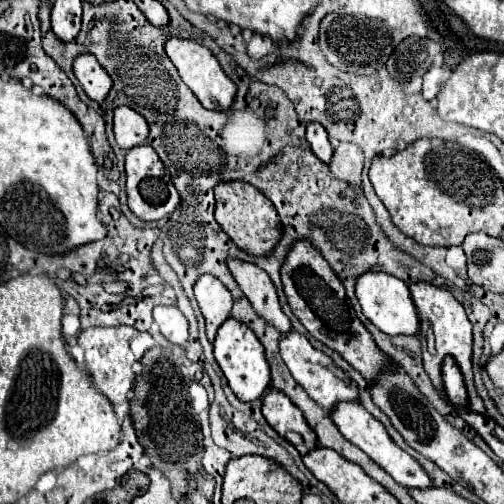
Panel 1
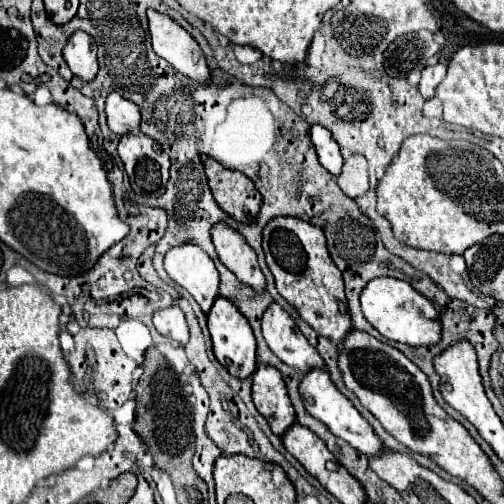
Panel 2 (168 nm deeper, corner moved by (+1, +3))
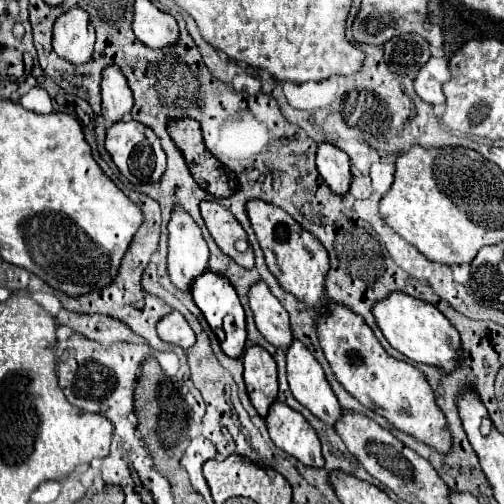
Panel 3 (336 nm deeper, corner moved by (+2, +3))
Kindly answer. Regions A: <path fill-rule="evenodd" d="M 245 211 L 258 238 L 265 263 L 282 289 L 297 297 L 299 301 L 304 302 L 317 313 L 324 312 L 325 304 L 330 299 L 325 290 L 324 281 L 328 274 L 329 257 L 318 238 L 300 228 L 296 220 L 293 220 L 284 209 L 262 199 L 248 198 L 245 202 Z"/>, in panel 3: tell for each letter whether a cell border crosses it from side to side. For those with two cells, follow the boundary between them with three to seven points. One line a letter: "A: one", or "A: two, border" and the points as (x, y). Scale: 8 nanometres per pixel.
A: one

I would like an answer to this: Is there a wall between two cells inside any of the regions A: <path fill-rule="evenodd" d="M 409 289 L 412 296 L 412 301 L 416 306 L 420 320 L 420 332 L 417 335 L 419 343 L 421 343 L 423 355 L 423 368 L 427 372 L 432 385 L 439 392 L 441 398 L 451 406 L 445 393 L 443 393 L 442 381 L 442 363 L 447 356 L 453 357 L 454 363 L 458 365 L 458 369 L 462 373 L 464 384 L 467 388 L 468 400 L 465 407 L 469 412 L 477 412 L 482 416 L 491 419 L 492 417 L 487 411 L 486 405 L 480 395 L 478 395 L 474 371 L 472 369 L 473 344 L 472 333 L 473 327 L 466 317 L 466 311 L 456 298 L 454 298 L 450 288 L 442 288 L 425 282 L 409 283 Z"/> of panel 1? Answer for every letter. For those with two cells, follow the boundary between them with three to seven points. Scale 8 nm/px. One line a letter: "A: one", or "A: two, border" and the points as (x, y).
A: one

